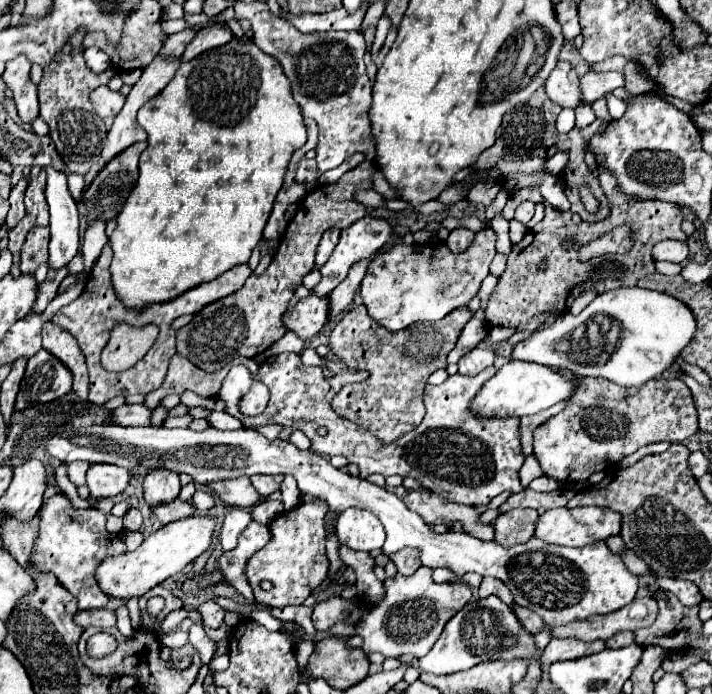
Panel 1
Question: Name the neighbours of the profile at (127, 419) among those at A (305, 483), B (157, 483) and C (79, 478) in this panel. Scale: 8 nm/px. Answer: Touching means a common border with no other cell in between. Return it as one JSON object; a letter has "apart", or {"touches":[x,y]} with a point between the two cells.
{"A":{"touches":[130,425]},"B":"apart","C":"apart"}

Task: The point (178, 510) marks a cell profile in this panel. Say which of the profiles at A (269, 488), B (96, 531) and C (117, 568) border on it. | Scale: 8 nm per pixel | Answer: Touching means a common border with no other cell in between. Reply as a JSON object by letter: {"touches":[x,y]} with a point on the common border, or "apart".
{"A":"apart","B":"apart","C":{"touches":[179,519]}}

